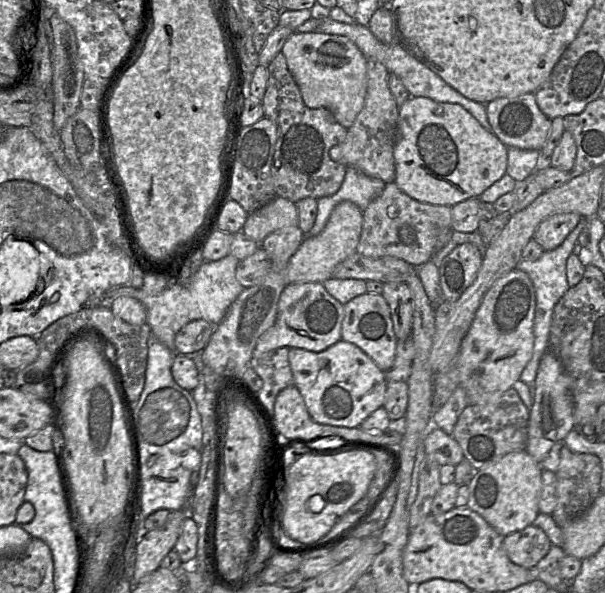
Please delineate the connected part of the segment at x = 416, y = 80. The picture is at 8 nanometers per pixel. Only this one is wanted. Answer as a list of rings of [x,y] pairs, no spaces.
[[[326,19],[320,22],[320,32],[332,35],[342,35],[349,38],[359,48],[367,60],[373,59],[379,61],[386,67],[389,73],[393,73],[398,76],[412,97],[427,97],[437,102],[460,104],[467,111],[469,111],[485,129],[493,132],[491,124],[488,120],[485,104],[472,101],[463,96],[457,90],[448,85],[436,73],[430,70],[427,66],[419,62],[400,44],[383,44],[374,37],[368,26],[362,26],[357,23],[345,24],[332,19]]]

